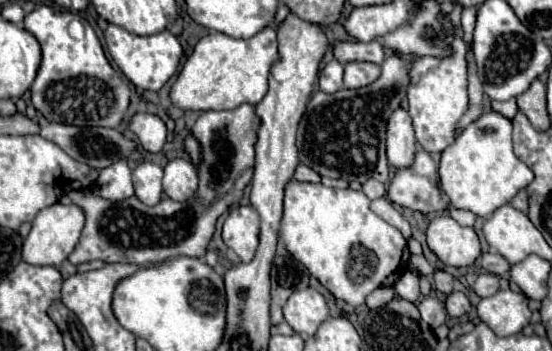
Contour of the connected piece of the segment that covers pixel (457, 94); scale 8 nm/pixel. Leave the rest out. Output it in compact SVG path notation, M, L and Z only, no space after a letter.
M461 37L451 41L451 55L447 59L419 57L411 65L411 83L407 89L409 97L409 115L413 119L415 137L419 145L433 153L441 153L455 141L455 129L463 113L467 111L467 63L465 63L465 45Z

